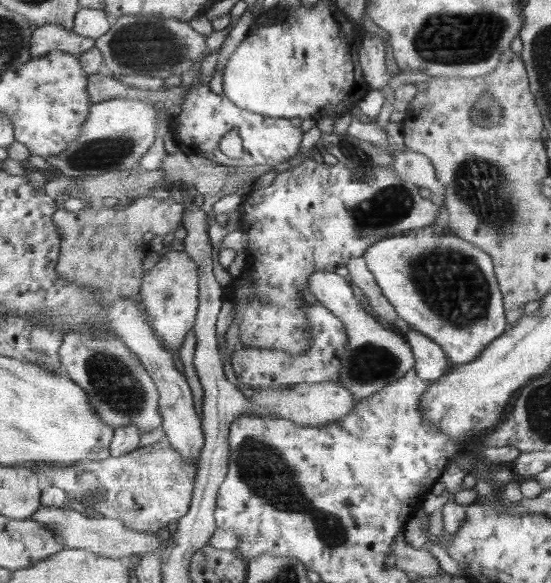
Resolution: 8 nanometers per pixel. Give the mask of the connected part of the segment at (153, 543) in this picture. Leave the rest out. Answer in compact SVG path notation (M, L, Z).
M41 506L31 517L31 519L44 524L57 537L61 538L63 544L69 548L83 548L93 552L109 554L111 558L126 560L131 555L144 557L149 552L160 551L161 539L153 533L141 533L126 527L124 522L117 518L95 519L71 510L67 506L63 508L52 508Z

